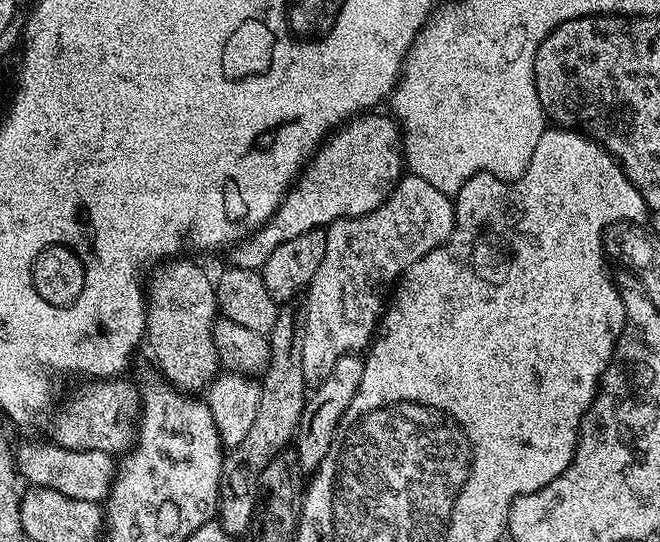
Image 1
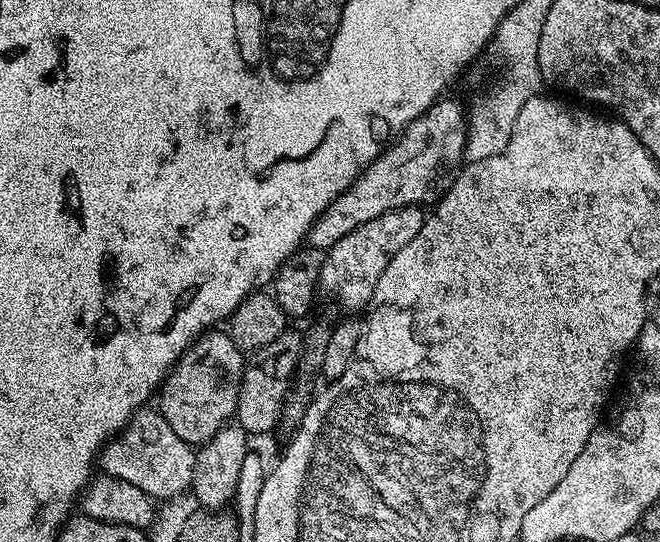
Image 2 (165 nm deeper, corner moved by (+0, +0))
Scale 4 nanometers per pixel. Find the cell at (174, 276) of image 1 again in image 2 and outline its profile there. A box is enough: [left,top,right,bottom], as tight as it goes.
[158,330,246,446]

